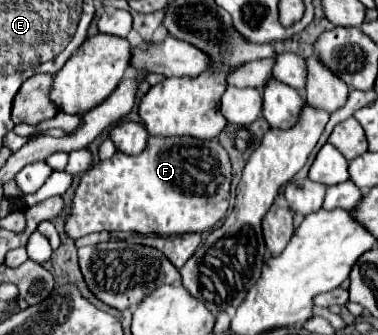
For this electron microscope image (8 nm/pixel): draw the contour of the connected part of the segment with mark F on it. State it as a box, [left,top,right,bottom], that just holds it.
[65,136,231,238]

